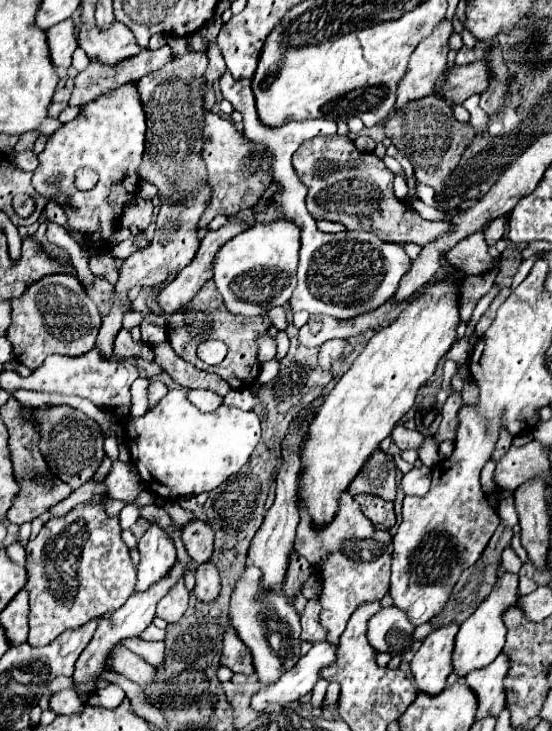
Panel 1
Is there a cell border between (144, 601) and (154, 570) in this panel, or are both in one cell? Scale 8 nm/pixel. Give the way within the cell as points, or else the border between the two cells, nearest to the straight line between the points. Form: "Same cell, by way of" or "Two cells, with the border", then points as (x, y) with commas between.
Two cells, with the border (134, 593), (146, 592), (149, 588), (154, 587), (154, 585), (162, 583), (170, 575), (171, 568), (174, 568), (176, 562)

